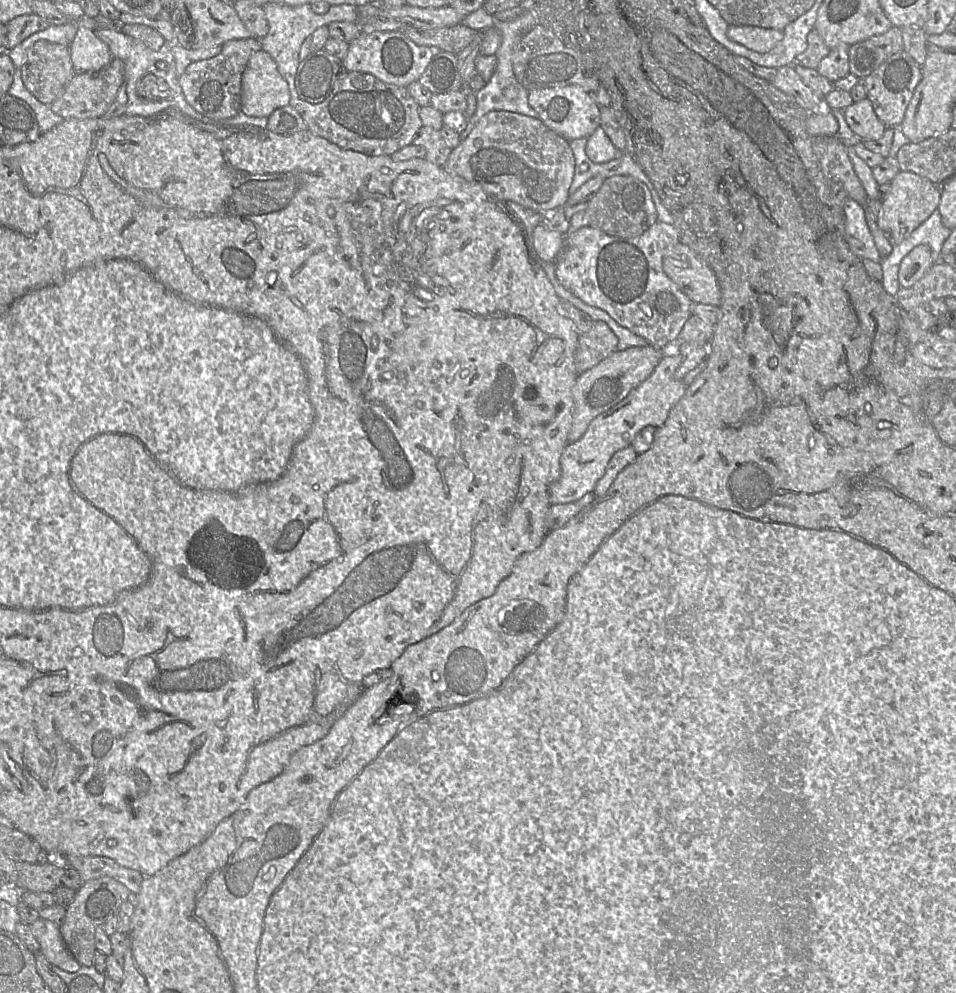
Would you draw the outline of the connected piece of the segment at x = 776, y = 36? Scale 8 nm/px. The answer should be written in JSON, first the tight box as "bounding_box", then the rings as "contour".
{"bounding_box":[727,26,784,53],"contour":[[[729,26],[727,37],[744,47],[766,53],[775,48],[784,37],[783,31],[753,26]]]}

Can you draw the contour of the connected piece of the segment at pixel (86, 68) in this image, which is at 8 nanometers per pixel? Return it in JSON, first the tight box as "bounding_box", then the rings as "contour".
{"bounding_box":[70,25,114,73],"contour":[[[78,25],[78,31],[70,44],[70,58],[76,73],[97,71],[114,59],[108,46],[95,34],[95,28]]]}

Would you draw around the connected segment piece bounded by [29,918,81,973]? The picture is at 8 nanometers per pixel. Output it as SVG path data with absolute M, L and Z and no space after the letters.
M39 918L29 927L40 944L40 952L51 965L70 973L80 969L81 965L67 948L60 928L55 923Z

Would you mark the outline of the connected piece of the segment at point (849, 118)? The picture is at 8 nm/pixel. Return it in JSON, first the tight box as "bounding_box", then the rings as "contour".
{"bounding_box":[841,98,887,140],"contour":[[[868,98],[854,102],[841,112],[859,140],[879,140],[883,137],[887,126],[878,118]]]}

